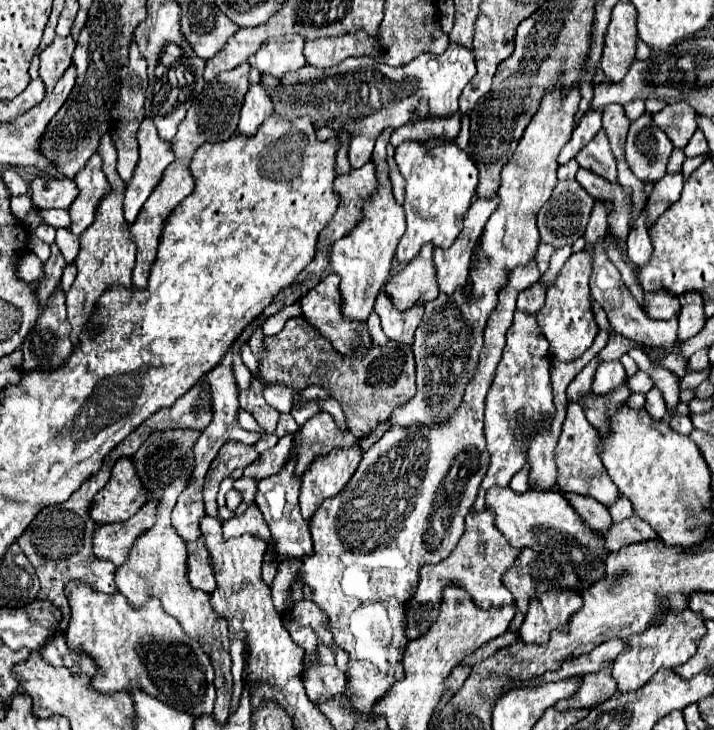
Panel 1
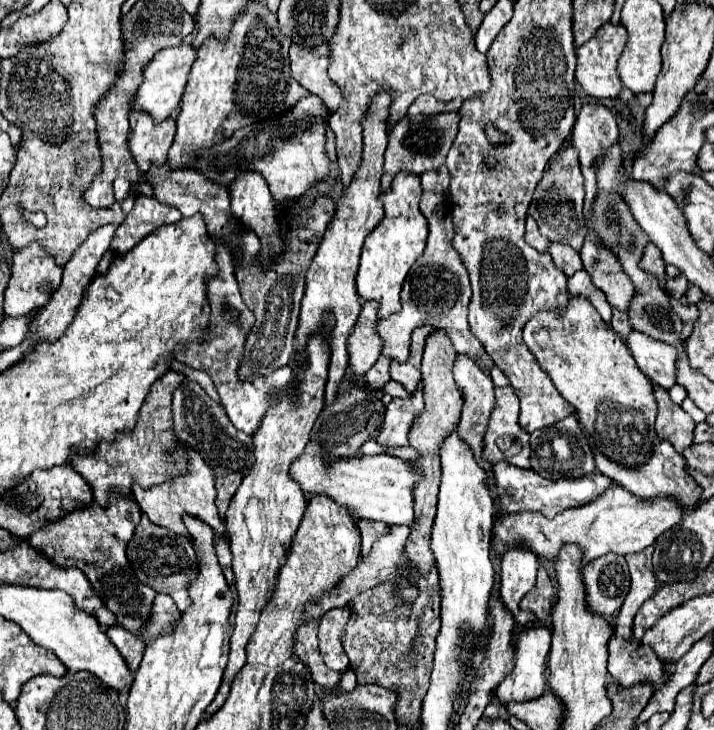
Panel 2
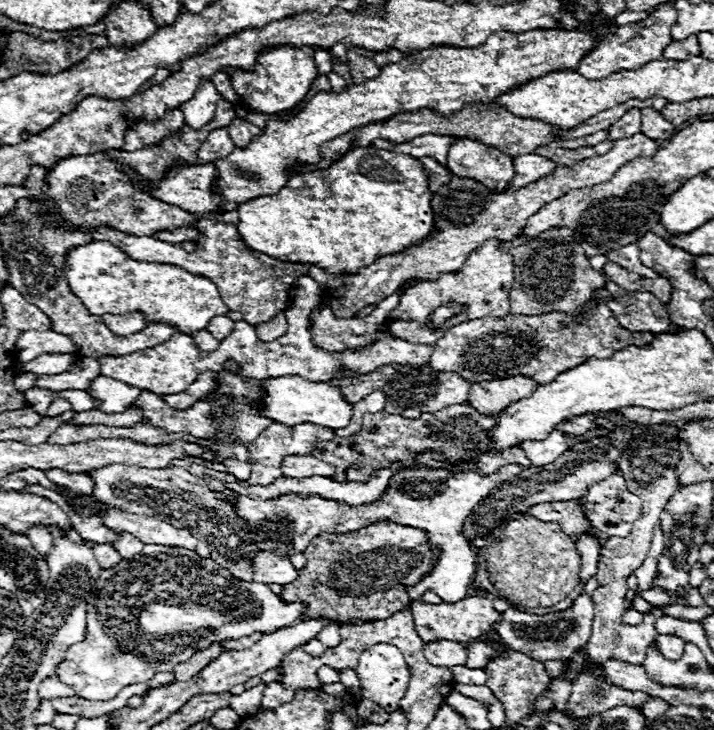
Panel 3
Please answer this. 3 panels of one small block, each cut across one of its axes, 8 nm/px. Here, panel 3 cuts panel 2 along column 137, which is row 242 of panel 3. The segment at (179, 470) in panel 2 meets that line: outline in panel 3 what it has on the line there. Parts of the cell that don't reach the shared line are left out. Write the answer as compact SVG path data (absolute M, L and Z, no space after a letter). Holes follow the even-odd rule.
M634 134L632 138L618 140L614 148L602 156L586 158L582 162L576 162L574 166L556 166L554 174L544 176L538 182L532 182L524 188L510 188L508 192L502 194L492 194L484 190L484 186L478 184L476 180L452 176L452 182L434 192L432 198L438 234L432 234L422 244L410 246L400 254L388 254L384 258L378 258L372 266L366 266L356 276L346 276L340 288L324 288L320 304L328 306L336 318L348 318L354 316L364 306L378 304L384 298L404 290L404 282L436 280L444 272L456 272L464 264L466 256L472 250L476 250L482 242L492 238L512 240L526 226L526 220L542 206L568 194L570 190L592 188L600 182L606 182L608 178L612 178L612 174L616 174L616 170L620 170L620 166L624 166L632 158L652 156L656 150L658 146L654 140L646 138L644 134Z

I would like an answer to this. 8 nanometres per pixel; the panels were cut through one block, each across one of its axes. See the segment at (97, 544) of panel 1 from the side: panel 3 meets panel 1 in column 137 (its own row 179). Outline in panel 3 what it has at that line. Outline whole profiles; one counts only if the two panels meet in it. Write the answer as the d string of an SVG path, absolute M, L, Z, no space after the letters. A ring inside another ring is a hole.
M522 154L514 158L514 180L512 186L524 188L536 180L540 180L546 174L552 174L556 170L556 164L544 156L536 154Z

